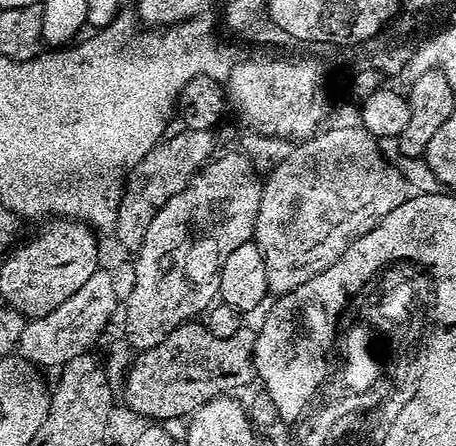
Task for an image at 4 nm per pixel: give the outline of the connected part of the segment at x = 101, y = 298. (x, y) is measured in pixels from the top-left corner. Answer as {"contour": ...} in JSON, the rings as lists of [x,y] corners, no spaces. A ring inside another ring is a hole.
{"contour":[[[105,268],[95,270],[81,284],[81,288],[73,292],[65,303],[59,304],[53,312],[44,317],[28,319],[27,324],[21,332],[18,355],[36,366],[55,366],[61,368],[75,356],[86,353],[90,346],[108,324],[119,301],[113,291],[112,273]]]}

